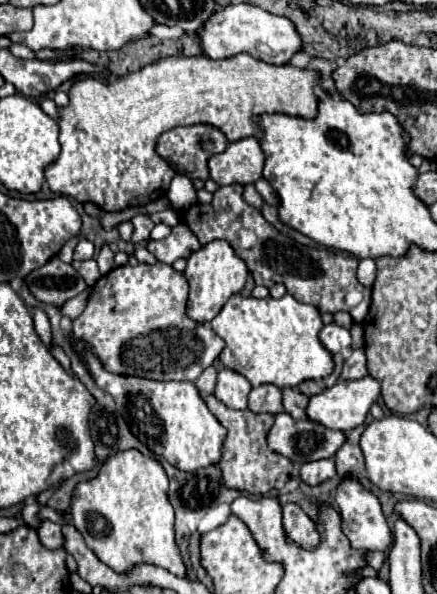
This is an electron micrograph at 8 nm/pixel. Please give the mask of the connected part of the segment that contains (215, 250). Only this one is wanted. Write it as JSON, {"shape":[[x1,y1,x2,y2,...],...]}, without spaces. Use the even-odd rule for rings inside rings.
{"shape":[[215,239,189,255,185,277,191,287,187,315,191,319,195,319,197,323,207,323,221,311,221,307,227,303,227,299,231,295,235,295,243,289,243,285,249,277,249,269,245,265,245,261,235,253,235,249,231,247,229,241]]}

